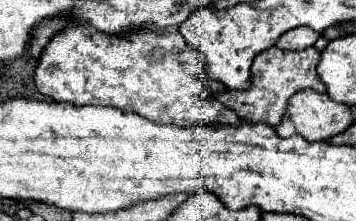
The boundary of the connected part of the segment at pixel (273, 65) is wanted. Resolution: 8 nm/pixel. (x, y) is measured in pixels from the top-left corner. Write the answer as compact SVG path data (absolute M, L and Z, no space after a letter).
M270 47L256 55L252 65L252 87L244 91L226 91L220 95L220 101L234 107L234 111L252 123L266 123L272 127L278 127L286 109L288 99L302 91L302 89L314 89L324 93L324 83L320 83L320 77L316 75L316 65L320 61L320 51L316 47L308 47L304 51L284 51L278 47Z

